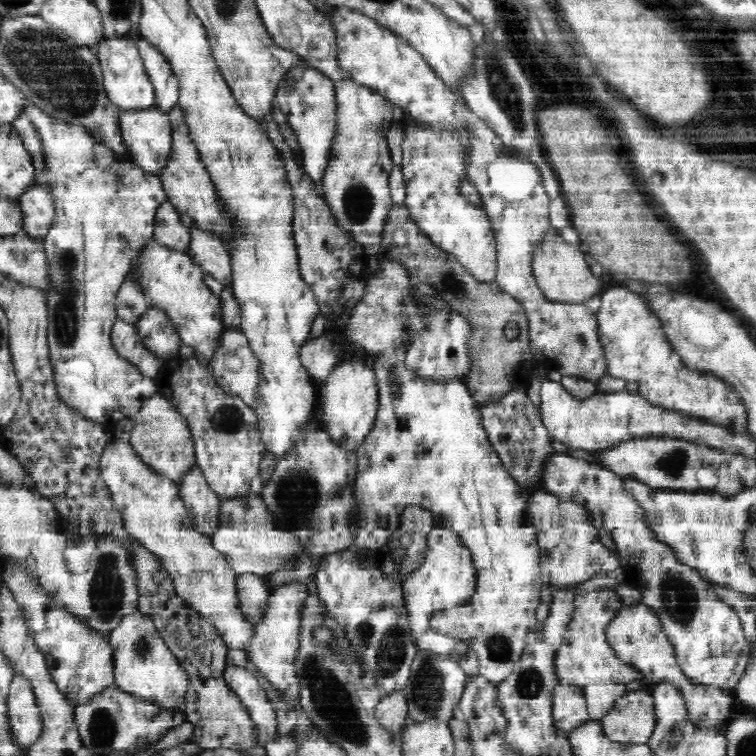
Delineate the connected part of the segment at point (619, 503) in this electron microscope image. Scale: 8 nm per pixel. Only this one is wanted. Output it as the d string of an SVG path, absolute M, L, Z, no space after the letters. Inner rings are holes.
M559 453L548 462L545 491L560 495L564 501L581 504L610 533L622 562L621 579L638 591L640 603L656 613L682 671L696 683L712 684L724 690L734 689L751 657L751 642L740 615L732 604L720 597L714 583L706 579L700 569L680 561L672 546L658 540L656 533L645 523L644 513L636 499L623 488L623 480L597 463Z

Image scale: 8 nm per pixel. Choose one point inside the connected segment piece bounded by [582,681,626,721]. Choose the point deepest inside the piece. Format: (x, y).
(599, 697)

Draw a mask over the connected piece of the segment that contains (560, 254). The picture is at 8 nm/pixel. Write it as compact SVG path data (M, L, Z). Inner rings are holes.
M552 236L544 241L540 252L534 258L534 276L544 295L550 300L564 301L566 304L583 303L594 295L600 295L604 280L594 277L586 256L576 248L564 244L558 236Z

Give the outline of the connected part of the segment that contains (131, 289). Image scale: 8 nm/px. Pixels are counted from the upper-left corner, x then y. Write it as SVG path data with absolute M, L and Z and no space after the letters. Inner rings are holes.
M129 273L120 286L113 303L116 307L117 318L130 324L138 322L140 317L150 308L144 295L137 288L133 276Z

